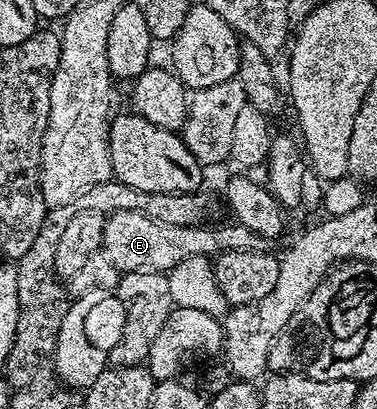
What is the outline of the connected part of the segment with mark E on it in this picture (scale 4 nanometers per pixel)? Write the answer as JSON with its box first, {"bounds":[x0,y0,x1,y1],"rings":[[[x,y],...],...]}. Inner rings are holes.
{"bounds":[101,211,273,273],"rings":[[[115,211],[106,216],[103,224],[101,251],[120,273],[128,271],[169,273],[177,265],[181,265],[181,261],[185,261],[191,256],[215,257],[225,251],[270,252],[272,250],[273,240],[269,237],[257,237],[257,233],[253,233],[253,229],[245,229],[245,225],[234,221],[227,222],[215,226],[182,227],[181,225],[165,225],[161,221],[145,217],[141,213]]]}

